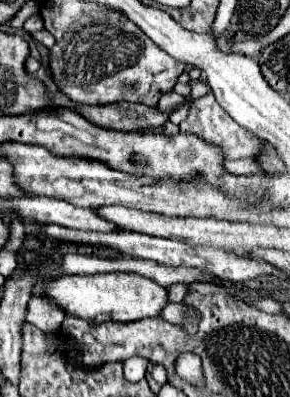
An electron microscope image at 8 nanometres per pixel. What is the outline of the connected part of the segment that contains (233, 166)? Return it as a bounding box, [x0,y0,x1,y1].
[223,160,261,174]

